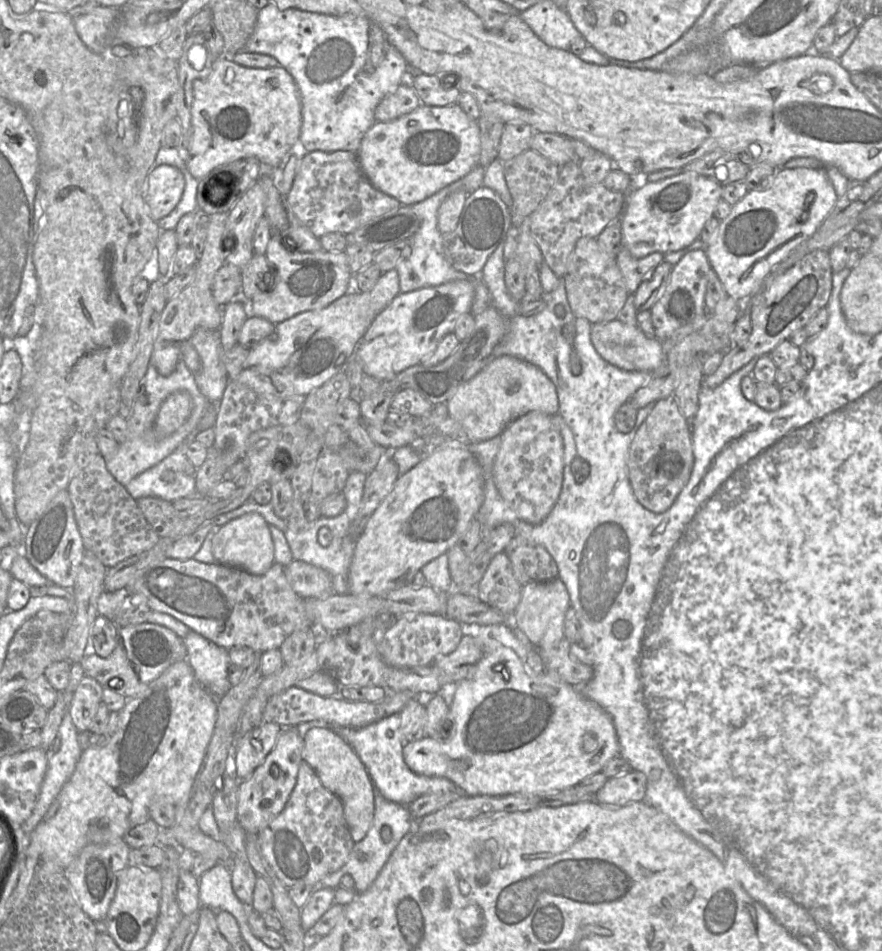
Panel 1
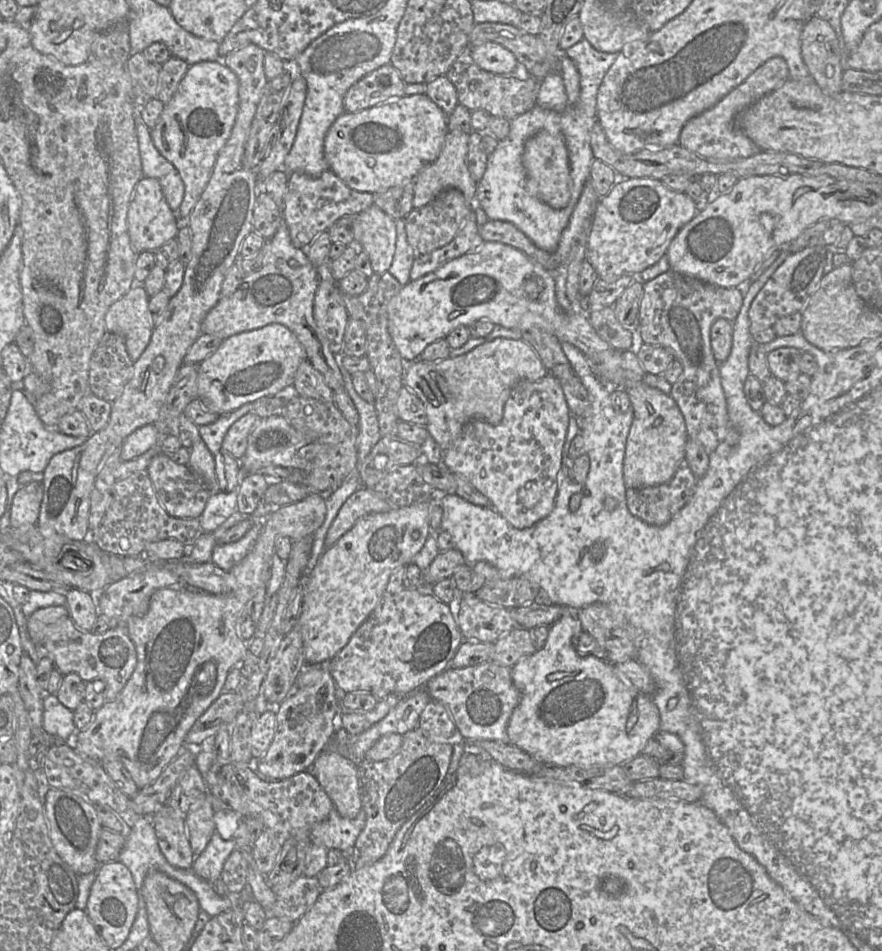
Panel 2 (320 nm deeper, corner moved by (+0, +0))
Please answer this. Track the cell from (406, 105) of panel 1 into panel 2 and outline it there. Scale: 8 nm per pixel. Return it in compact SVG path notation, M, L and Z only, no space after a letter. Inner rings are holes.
M390 63L385 64L349 88L343 99L345 112L359 112L389 97L403 97L405 85L398 71Z

